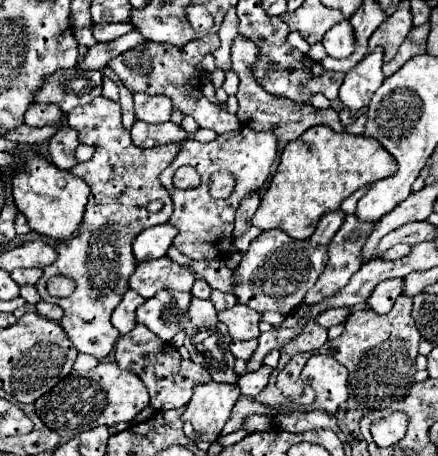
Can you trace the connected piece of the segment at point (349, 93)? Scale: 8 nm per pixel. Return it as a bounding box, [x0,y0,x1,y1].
[339,48,385,114]

